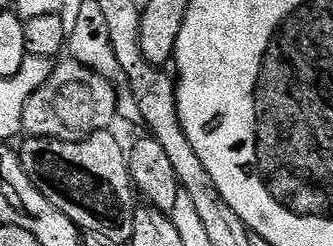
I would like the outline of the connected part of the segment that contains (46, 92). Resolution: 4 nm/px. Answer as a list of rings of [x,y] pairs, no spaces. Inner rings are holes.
[[[74,60],[66,61],[54,65],[53,75],[27,100],[27,108],[23,108],[21,128],[30,138],[81,142],[101,130],[109,130],[117,118],[117,89],[91,68]]]

